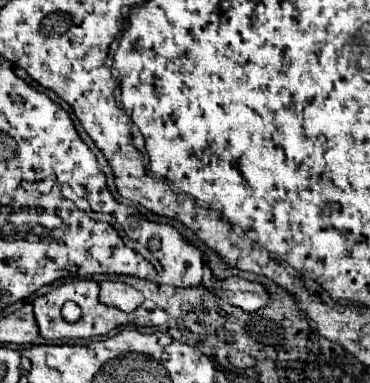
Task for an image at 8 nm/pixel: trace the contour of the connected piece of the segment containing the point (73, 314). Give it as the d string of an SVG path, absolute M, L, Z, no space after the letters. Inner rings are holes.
M67 301L61 309L61 315L63 318L68 315L68 323L74 323L80 319L80 307L74 301Z

